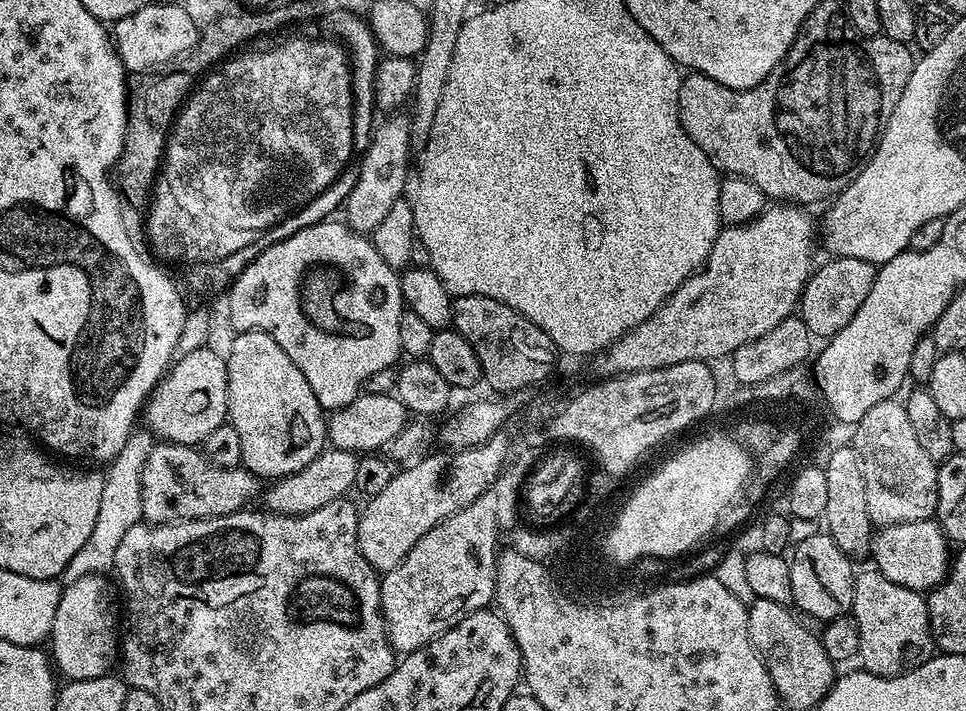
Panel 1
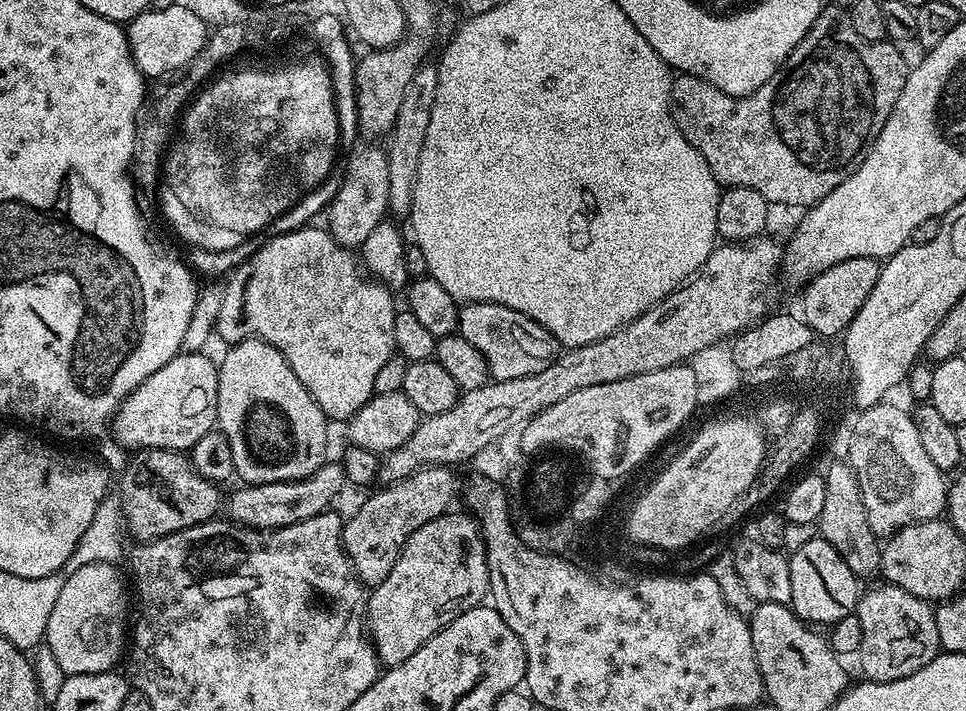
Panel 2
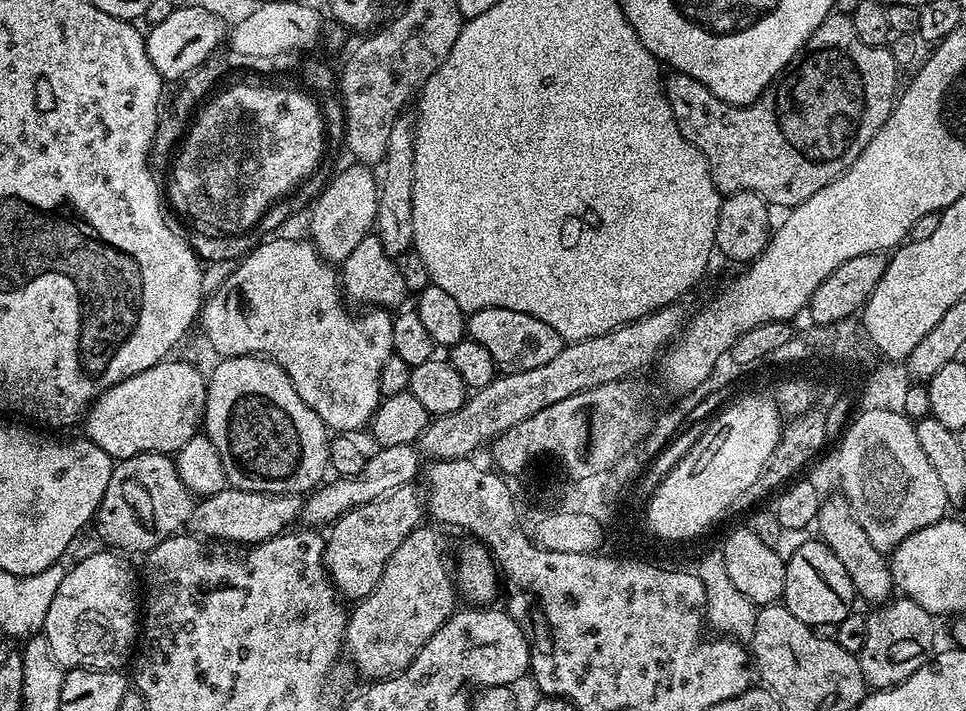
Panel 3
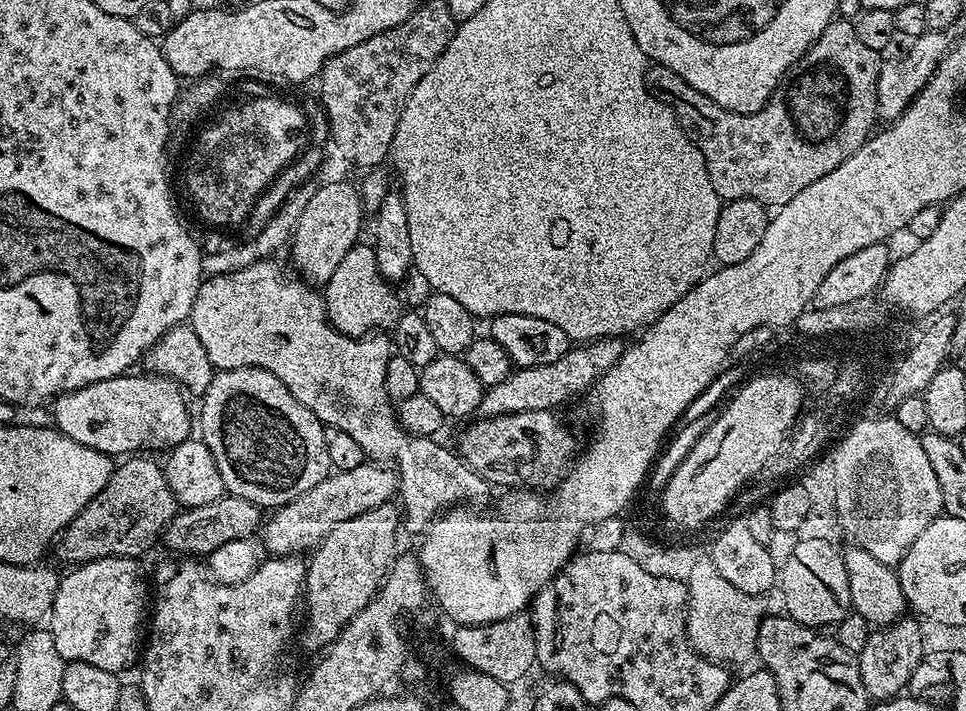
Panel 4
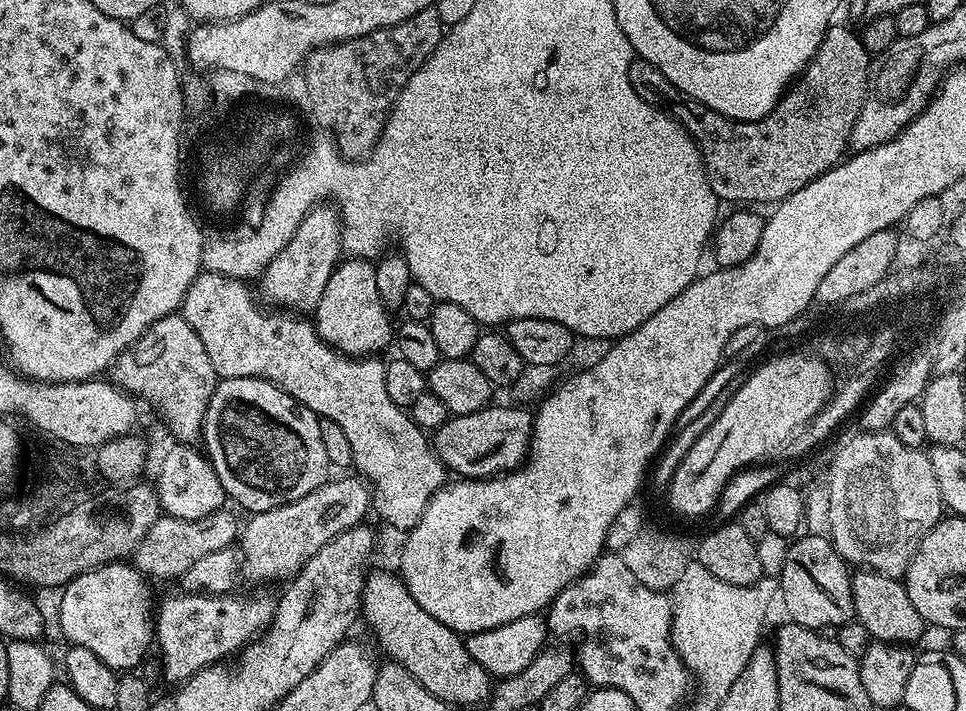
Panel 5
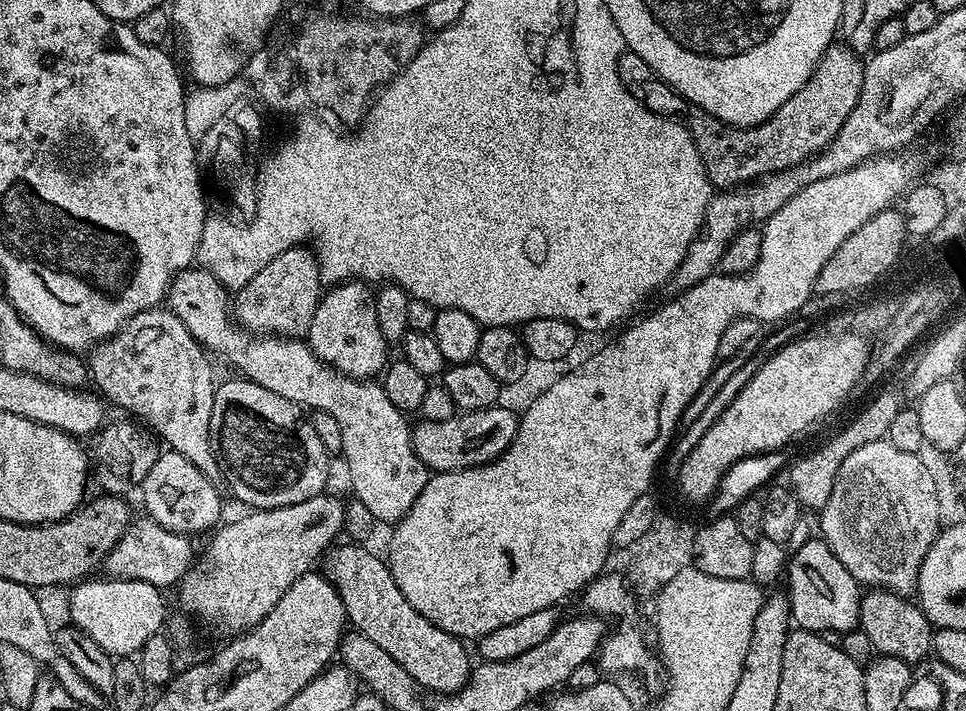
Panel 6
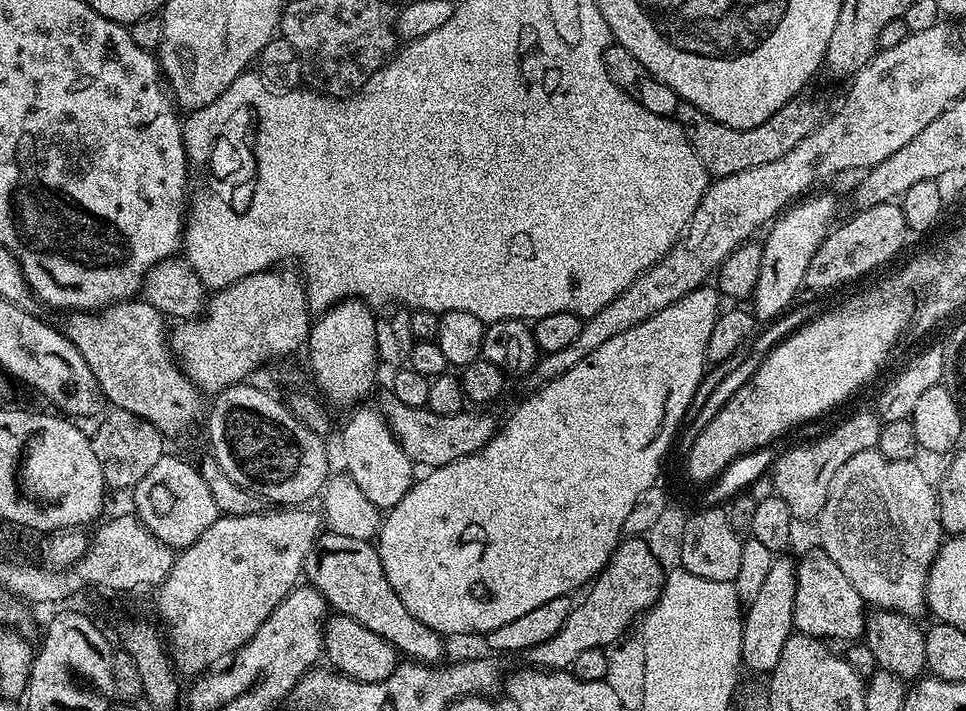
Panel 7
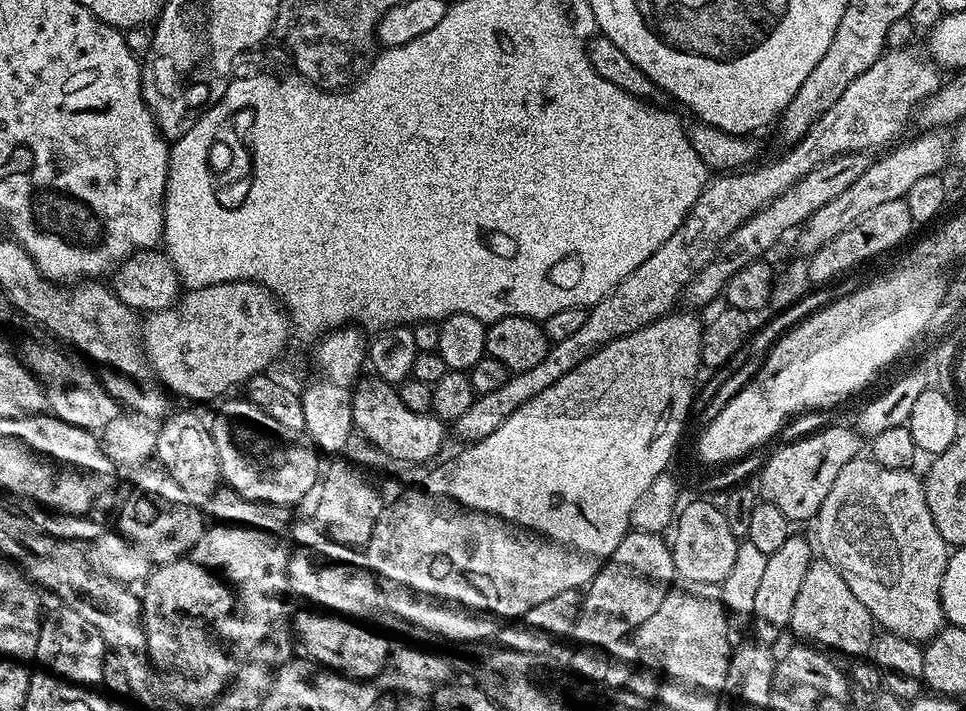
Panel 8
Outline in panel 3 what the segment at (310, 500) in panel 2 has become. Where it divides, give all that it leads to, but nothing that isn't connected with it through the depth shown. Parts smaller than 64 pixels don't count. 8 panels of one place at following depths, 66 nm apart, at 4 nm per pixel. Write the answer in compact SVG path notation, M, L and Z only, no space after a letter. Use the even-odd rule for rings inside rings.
M229 486L218 494L203 497L193 507L187 527L195 535L212 542L233 540L236 544L251 546L281 535L286 529L295 525L292 523L298 520L301 512L302 500L299 495L291 496L285 492L247 492Z

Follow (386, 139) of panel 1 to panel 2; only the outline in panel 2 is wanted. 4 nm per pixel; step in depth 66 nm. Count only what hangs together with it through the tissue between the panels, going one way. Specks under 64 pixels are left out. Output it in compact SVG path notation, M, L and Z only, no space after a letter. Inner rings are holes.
M383 147L364 148L357 156L352 156L348 160L348 169L344 172L344 184L336 189L336 196L326 209L328 216L327 231L332 233L338 243L353 250L359 249L370 238L374 226L378 226L389 215L388 199L390 198L390 166L388 165L388 154Z

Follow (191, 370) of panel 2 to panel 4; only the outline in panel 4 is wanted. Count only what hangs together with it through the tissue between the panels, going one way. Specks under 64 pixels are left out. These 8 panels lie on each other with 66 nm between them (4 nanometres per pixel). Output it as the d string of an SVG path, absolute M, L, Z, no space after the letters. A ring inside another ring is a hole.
M151 374L115 376L66 392L52 403L51 423L62 434L113 458L136 454L139 448L171 450L194 432L194 416L188 413L186 394L175 381Z

